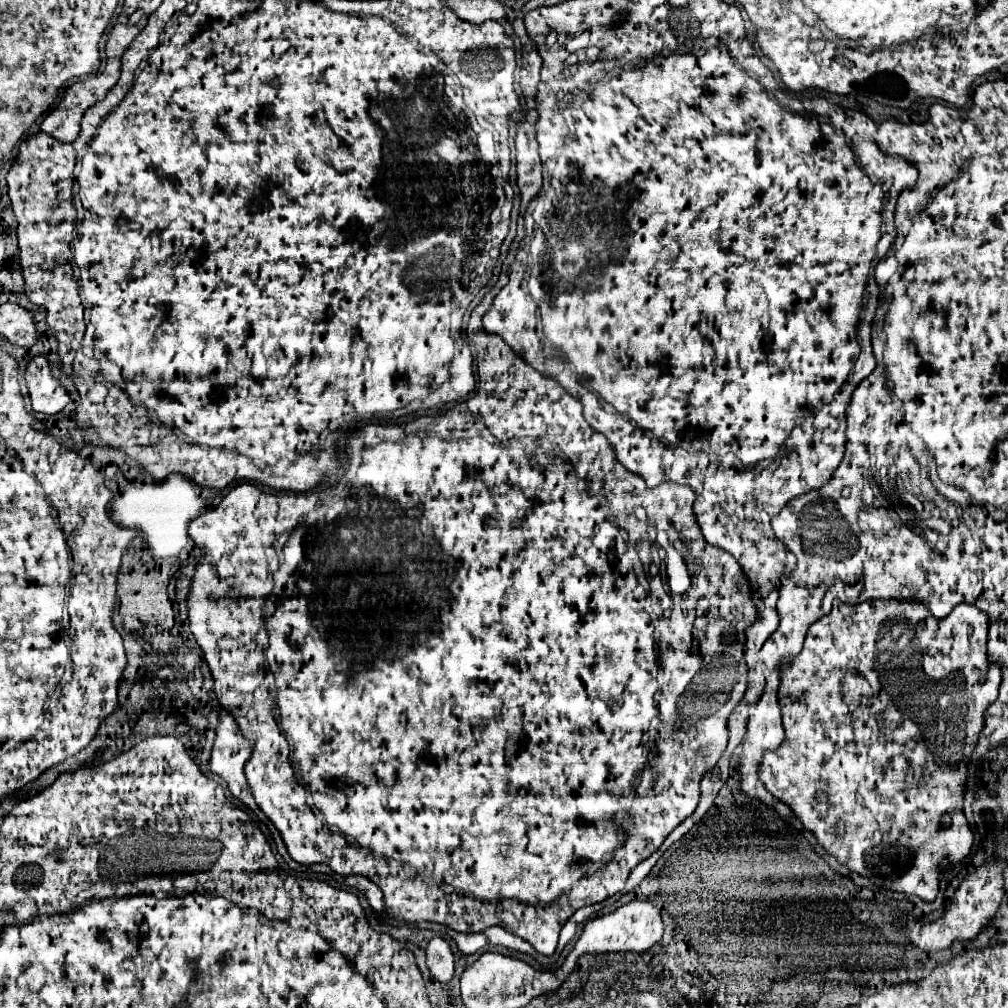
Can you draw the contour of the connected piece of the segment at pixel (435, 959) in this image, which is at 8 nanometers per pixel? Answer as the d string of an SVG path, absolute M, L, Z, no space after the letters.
M442 937L430 939L426 947L426 963L432 977L440 983L450 983L456 971L456 961L450 945Z

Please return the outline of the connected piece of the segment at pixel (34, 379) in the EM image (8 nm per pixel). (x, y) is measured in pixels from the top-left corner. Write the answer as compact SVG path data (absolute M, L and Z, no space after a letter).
M36 355L30 359L26 369L26 383L34 411L52 415L60 413L70 403L70 395L60 379L52 373L46 355Z

